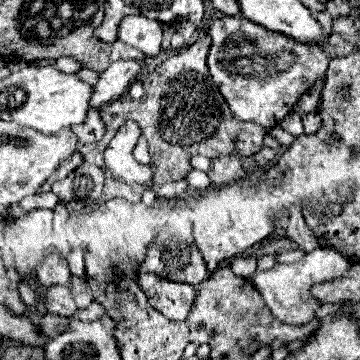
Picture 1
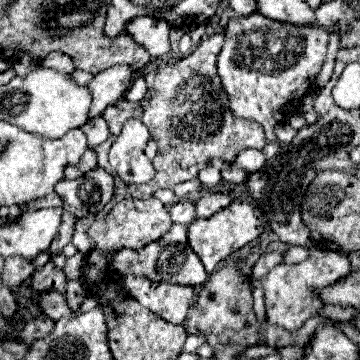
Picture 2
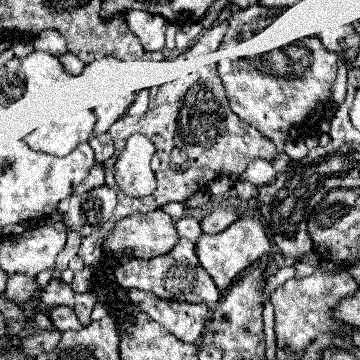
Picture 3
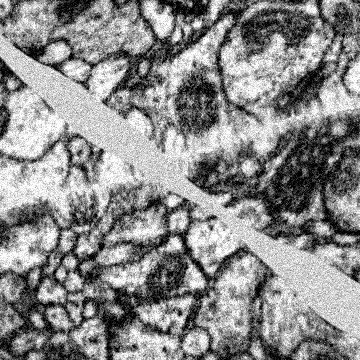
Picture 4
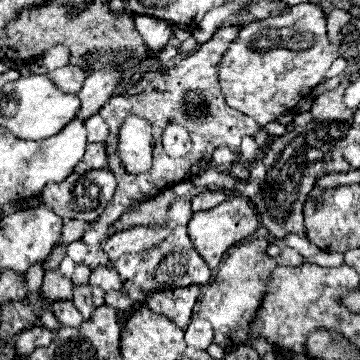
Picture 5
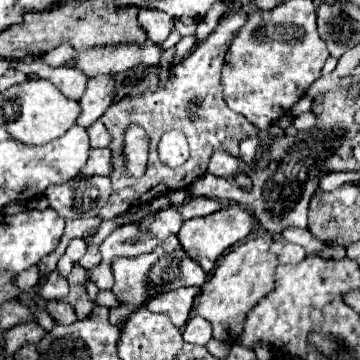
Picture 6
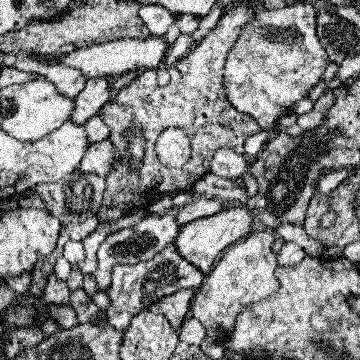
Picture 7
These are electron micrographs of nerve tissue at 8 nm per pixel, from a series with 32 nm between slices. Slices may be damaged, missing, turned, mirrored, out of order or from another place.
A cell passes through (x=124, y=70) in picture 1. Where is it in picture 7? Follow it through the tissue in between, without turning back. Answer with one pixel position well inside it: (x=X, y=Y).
(x=96, y=94)

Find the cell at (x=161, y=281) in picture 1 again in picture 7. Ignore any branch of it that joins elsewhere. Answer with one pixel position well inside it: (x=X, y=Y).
(x=175, y=306)

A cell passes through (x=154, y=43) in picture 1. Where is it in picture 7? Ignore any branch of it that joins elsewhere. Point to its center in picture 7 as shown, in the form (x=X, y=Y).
(x=157, y=20)

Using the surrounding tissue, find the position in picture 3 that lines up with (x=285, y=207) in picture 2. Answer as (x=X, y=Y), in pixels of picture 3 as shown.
(x=291, y=221)

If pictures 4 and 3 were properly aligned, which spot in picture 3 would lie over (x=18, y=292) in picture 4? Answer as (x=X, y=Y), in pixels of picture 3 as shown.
(x=26, y=296)

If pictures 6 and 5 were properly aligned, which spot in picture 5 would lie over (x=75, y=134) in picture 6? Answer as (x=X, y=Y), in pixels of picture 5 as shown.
(x=72, y=129)

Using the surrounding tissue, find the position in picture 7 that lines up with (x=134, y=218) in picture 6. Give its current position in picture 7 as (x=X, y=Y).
(x=131, y=225)

